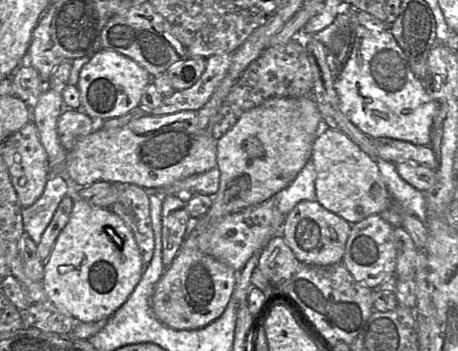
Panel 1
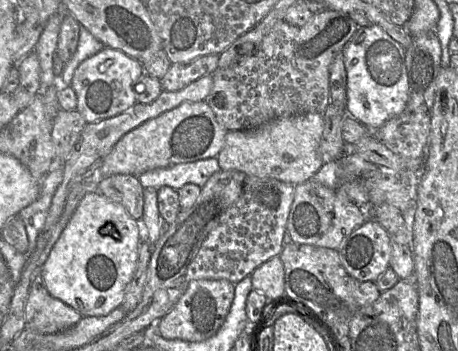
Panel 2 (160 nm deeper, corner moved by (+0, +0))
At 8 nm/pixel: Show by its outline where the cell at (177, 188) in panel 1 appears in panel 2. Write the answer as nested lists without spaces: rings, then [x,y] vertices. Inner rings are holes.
[[[214,157],[148,170],[138,177],[144,188],[159,189],[162,186],[170,186],[179,190],[189,183],[202,188],[208,179],[219,170],[219,162]]]

